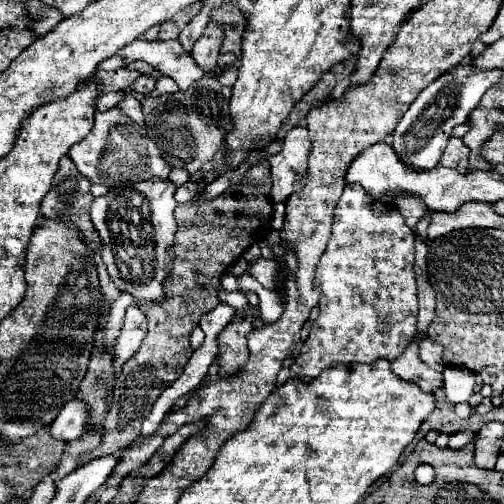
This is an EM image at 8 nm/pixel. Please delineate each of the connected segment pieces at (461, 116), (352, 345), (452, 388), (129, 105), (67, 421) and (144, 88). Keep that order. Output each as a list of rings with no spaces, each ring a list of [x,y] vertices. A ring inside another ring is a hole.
[[[460,64],[458,68],[454,68],[454,72],[448,72],[446,76],[434,80],[434,84],[428,84],[412,102],[392,134],[390,146],[394,148],[398,158],[414,170],[432,170],[434,166],[438,166],[438,160],[446,148],[446,140],[450,138],[450,130],[456,124],[466,122],[468,114],[478,106],[484,92],[494,86],[498,78],[502,78],[498,70],[478,72],[470,64]]]
[[[348,184],[334,208],[334,222],[332,222],[332,236],[328,240],[328,246],[326,246],[326,252],[322,254],[320,262],[318,262],[318,268],[316,268],[316,284],[322,288],[322,296],[320,296],[320,302],[318,302],[318,308],[320,308],[320,314],[318,318],[312,322],[312,328],[310,328],[310,334],[304,342],[304,348],[300,352],[300,356],[294,360],[294,366],[292,370],[298,372],[298,374],[304,374],[304,376],[310,376],[310,378],[316,378],[320,376],[322,370],[330,368],[332,364],[336,362],[374,362],[374,360],[396,360],[404,348],[412,342],[414,338],[414,332],[416,332],[416,316],[418,316],[418,298],[416,298],[416,280],[414,280],[414,230],[410,230],[406,224],[404,224],[404,216],[392,208],[392,206],[386,206],[382,204],[380,200],[372,198],[370,194],[364,192],[364,188],[360,184]]]
[[[448,368],[444,370],[444,392],[450,402],[468,402],[474,388],[474,374],[464,368]]]
[[[124,94],[124,100],[118,104],[118,108],[122,108],[122,112],[126,112],[136,124],[144,126],[144,114],[140,110],[140,102],[132,94]]]
[[[70,400],[70,404],[66,404],[66,408],[62,408],[58,418],[50,424],[50,434],[60,442],[72,442],[82,436],[84,422],[86,406],[80,400]]]
[[[138,76],[138,78],[132,82],[130,88],[132,88],[134,92],[146,96],[146,94],[150,94],[150,92],[154,90],[154,84],[156,84],[156,80],[150,80],[150,76]]]

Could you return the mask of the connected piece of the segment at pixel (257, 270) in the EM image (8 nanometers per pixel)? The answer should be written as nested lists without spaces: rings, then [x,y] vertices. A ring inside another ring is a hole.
[[[262,256],[248,266],[248,274],[268,290],[274,290],[274,284],[278,284],[278,272],[282,272],[282,268],[278,268],[278,262],[264,260]]]

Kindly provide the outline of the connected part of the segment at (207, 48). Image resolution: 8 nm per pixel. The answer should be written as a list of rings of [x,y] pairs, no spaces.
[[[210,18],[208,26],[206,26],[206,32],[194,44],[194,50],[192,50],[192,58],[200,64],[200,68],[206,68],[206,70],[214,68],[214,64],[218,60],[218,54],[220,54],[222,40],[224,40],[224,26]]]

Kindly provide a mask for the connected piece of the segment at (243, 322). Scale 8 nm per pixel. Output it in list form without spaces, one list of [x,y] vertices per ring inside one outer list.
[[[250,308],[236,310],[232,322],[218,334],[218,376],[232,376],[248,360],[246,336],[254,322]]]

